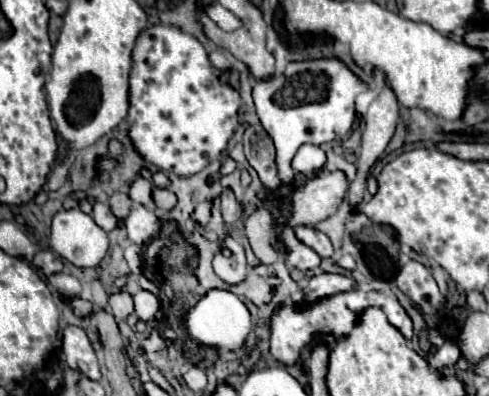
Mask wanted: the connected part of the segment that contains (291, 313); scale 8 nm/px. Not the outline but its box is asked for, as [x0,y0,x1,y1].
[269,290,413,365]

